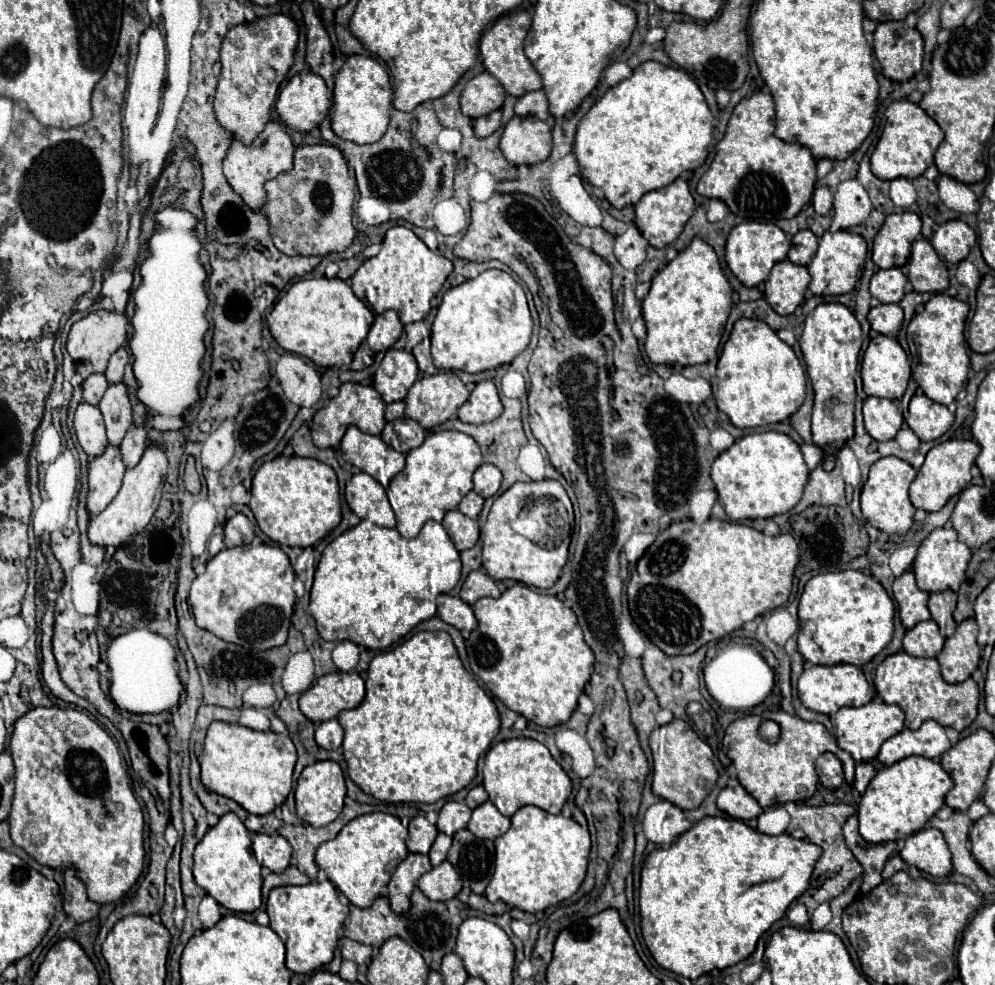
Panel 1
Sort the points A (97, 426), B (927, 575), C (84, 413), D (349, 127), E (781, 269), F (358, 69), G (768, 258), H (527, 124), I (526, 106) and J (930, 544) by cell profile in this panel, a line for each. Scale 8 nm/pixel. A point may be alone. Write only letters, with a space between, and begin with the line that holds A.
A C
B J
D F
E
G
H
I

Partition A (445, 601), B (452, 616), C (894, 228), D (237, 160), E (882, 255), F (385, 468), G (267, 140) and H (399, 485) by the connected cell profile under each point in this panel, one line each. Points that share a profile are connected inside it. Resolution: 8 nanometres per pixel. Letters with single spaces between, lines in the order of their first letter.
A B
C E
D G
F
H

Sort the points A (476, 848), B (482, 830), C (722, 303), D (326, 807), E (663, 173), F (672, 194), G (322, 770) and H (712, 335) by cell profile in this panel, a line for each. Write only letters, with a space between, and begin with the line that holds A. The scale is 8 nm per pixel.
A
B
C H
D G
E
F

